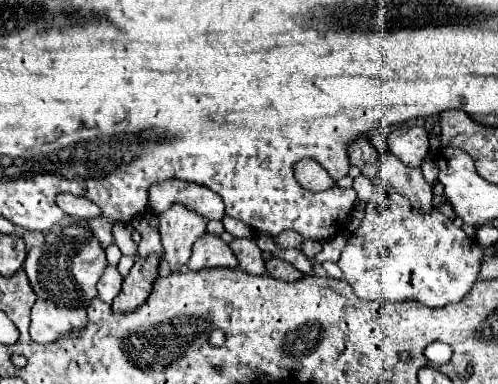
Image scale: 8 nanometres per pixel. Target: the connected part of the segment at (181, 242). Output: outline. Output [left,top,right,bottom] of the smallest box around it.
[160,207,206,271]

